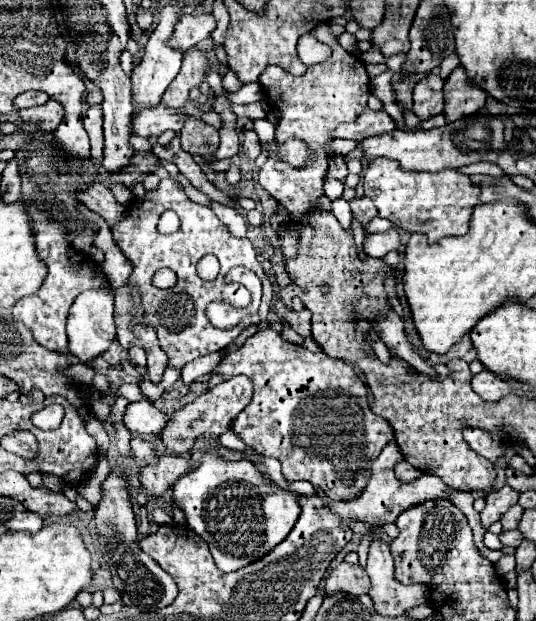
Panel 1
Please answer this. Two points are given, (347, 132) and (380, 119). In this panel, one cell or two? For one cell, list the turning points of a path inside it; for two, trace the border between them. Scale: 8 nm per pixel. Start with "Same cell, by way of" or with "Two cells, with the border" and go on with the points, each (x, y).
Same cell, by way of (362, 123)

